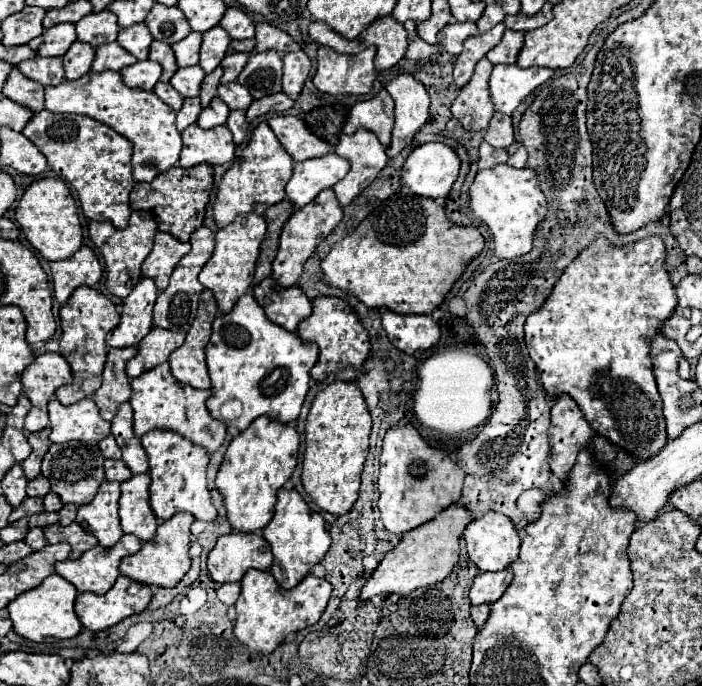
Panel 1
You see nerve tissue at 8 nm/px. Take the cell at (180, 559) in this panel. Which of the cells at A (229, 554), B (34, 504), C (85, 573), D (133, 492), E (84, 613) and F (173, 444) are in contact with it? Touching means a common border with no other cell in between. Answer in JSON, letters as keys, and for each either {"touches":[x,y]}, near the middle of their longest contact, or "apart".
{"A":"apart","B":"apart","C":{"touches":[128,555]},"D":{"touches":[154,535]},"E":{"touches":[134,580]},"F":{"touches":[179,511]}}

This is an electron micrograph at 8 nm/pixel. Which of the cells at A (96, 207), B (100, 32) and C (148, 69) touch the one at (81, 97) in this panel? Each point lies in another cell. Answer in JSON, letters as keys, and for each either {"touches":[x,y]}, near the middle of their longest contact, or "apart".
{"A":{"touches":[105,125]},"B":"apart","C":{"touches":[132,87]}}

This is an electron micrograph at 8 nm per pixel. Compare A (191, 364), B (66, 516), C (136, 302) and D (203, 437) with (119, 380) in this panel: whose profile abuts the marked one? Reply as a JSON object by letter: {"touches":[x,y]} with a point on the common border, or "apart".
{"A":"apart","B":"apart","C":{"touches":[123,347]},"D":{"touches":[130,389]}}

